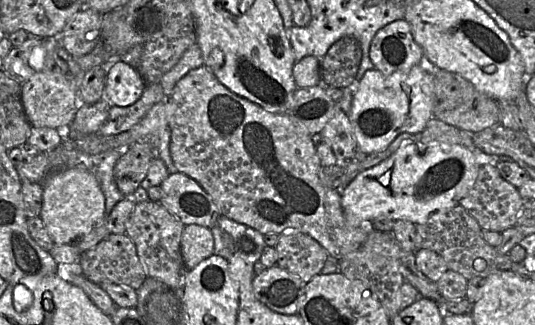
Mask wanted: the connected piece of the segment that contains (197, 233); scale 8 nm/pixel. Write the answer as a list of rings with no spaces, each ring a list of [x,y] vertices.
[[[199,225],[185,226],[181,237],[181,254],[188,270],[214,254],[211,230]]]

